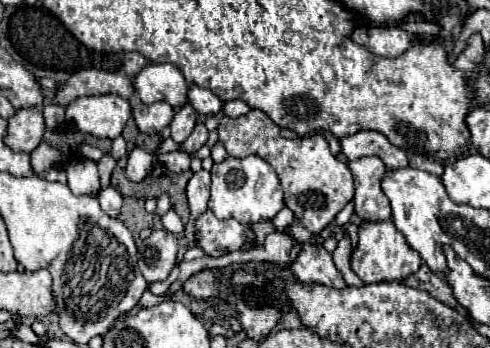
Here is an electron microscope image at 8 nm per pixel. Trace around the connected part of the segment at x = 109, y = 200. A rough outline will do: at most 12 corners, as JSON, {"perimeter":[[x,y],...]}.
{"perimeter":[[112,186],[98,192],[102,210],[116,218],[122,196]]}

